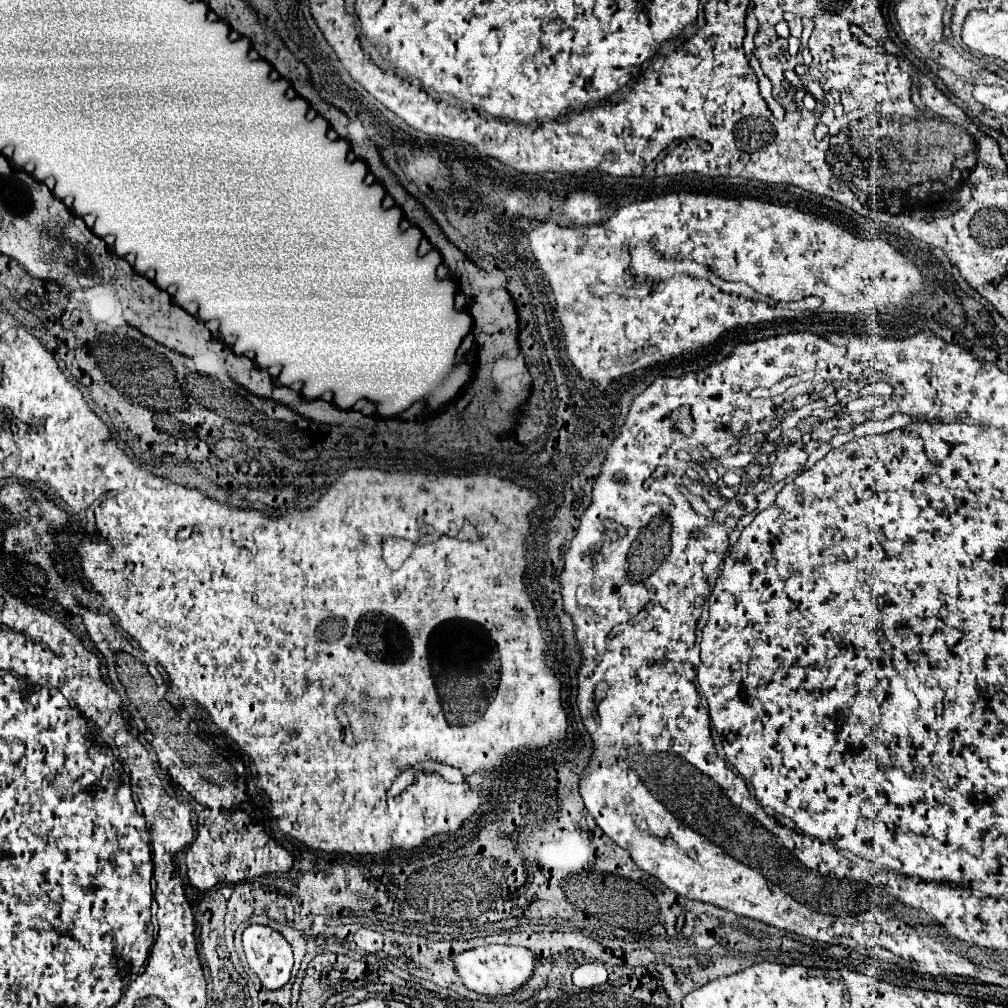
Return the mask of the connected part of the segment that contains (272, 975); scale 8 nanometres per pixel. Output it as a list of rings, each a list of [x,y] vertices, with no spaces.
[[[251,924],[243,930],[243,950],[249,968],[267,990],[277,990],[289,982],[293,952],[289,942],[271,926]]]

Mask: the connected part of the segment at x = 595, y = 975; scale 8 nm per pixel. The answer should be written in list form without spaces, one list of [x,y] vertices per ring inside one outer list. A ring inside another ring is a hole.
[[[593,962],[593,964],[583,964],[579,968],[575,968],[573,972],[573,984],[577,988],[595,988],[607,982],[607,970],[603,964]]]

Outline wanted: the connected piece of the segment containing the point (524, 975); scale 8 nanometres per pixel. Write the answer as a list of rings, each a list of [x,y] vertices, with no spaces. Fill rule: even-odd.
[[[481,946],[457,954],[451,958],[463,986],[481,994],[481,996],[511,996],[523,990],[523,986],[531,980],[537,964],[535,952],[521,946]]]

